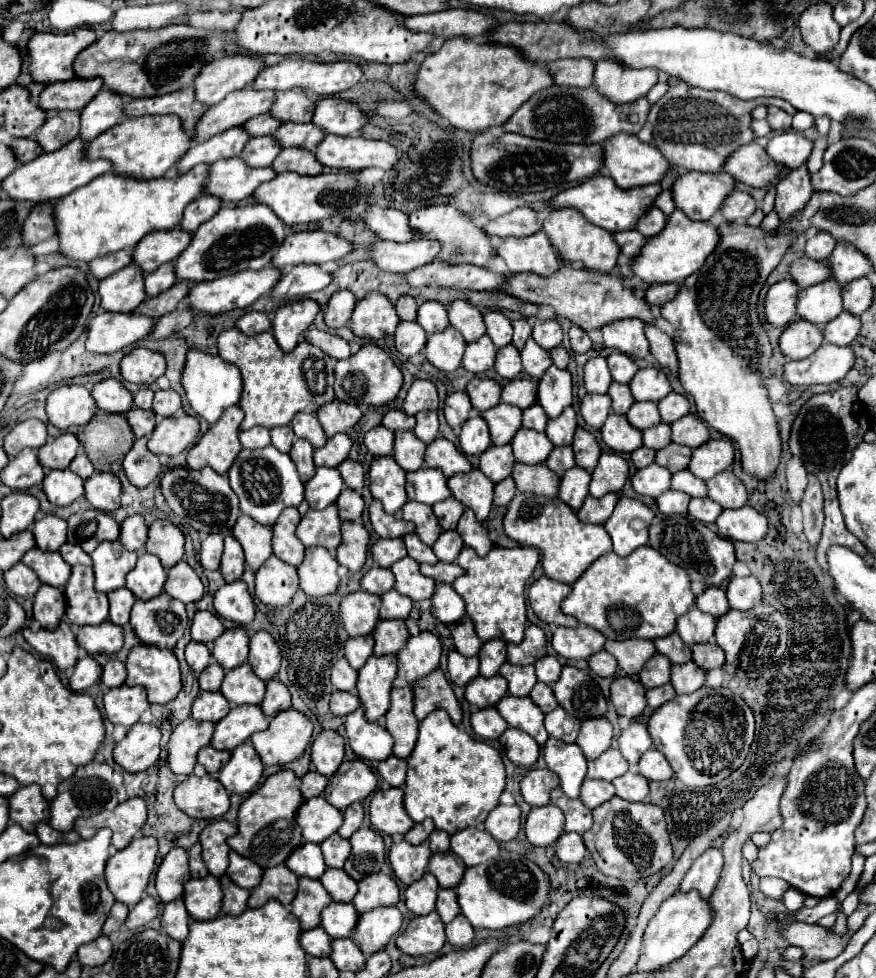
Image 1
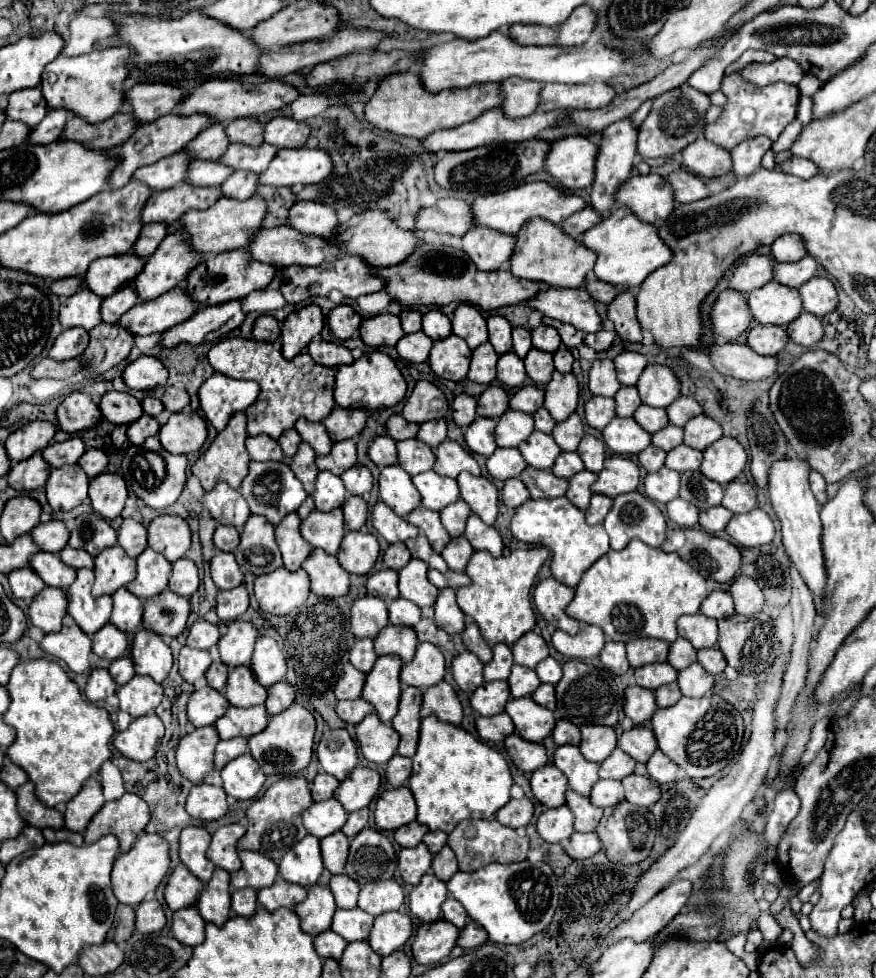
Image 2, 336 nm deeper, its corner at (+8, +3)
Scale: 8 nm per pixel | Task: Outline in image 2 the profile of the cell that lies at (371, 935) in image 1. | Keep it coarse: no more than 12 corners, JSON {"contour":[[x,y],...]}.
{"contour":[[390,911],[374,919],[368,943],[386,957],[412,937],[410,917]]}

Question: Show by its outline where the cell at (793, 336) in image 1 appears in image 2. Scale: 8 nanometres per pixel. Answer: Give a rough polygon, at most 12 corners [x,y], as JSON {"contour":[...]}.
{"contour":[[754,325],[748,345],[760,355],[774,355],[788,343],[778,325]]}

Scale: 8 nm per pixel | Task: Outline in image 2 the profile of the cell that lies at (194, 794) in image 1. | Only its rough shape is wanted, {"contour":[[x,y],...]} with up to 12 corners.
{"contour":[[196,785],[186,811],[216,821],[228,811],[226,791]]}

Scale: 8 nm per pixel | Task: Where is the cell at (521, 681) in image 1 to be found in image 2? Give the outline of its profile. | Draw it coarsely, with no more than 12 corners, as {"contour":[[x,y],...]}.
{"contour":[[512,665],[512,697],[534,693],[540,679],[534,669]]}

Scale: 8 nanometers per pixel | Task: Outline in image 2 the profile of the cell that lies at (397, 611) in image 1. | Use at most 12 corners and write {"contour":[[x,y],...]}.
{"contour":[[398,597],[388,607],[392,625],[414,627],[420,607]]}

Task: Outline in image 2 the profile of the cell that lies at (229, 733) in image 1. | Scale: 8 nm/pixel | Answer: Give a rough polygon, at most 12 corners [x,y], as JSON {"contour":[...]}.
{"contour":[[264,705],[230,707],[216,721],[222,739],[250,739],[266,729]]}

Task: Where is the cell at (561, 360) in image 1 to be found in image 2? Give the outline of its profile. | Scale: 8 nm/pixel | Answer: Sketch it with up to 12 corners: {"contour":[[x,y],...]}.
{"contour":[[568,347],[554,353],[554,363],[560,373],[570,373],[574,357]]}

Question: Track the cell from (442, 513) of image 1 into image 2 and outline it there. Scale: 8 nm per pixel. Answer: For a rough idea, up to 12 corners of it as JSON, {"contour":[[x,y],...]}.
{"contour":[[456,501],[440,511],[450,537],[464,533],[470,509]]}

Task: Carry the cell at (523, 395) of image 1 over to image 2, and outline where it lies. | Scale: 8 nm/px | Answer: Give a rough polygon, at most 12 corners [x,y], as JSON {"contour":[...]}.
{"contour":[[524,385],[510,397],[510,409],[534,413],[544,391]]}

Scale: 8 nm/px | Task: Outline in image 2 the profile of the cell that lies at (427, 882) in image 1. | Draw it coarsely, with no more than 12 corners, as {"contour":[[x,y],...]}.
{"contour":[[426,873],[410,893],[410,909],[426,923],[442,919],[446,883]]}

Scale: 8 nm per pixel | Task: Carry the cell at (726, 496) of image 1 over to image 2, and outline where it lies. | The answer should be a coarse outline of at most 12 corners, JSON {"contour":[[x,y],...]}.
{"contour":[[730,481],[722,505],[736,515],[758,507],[756,487]]}

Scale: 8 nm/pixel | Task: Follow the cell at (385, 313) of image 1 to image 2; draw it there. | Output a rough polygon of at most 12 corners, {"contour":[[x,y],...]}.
{"contour":[[400,317],[364,319],[360,337],[370,347],[394,347],[404,337]]}

